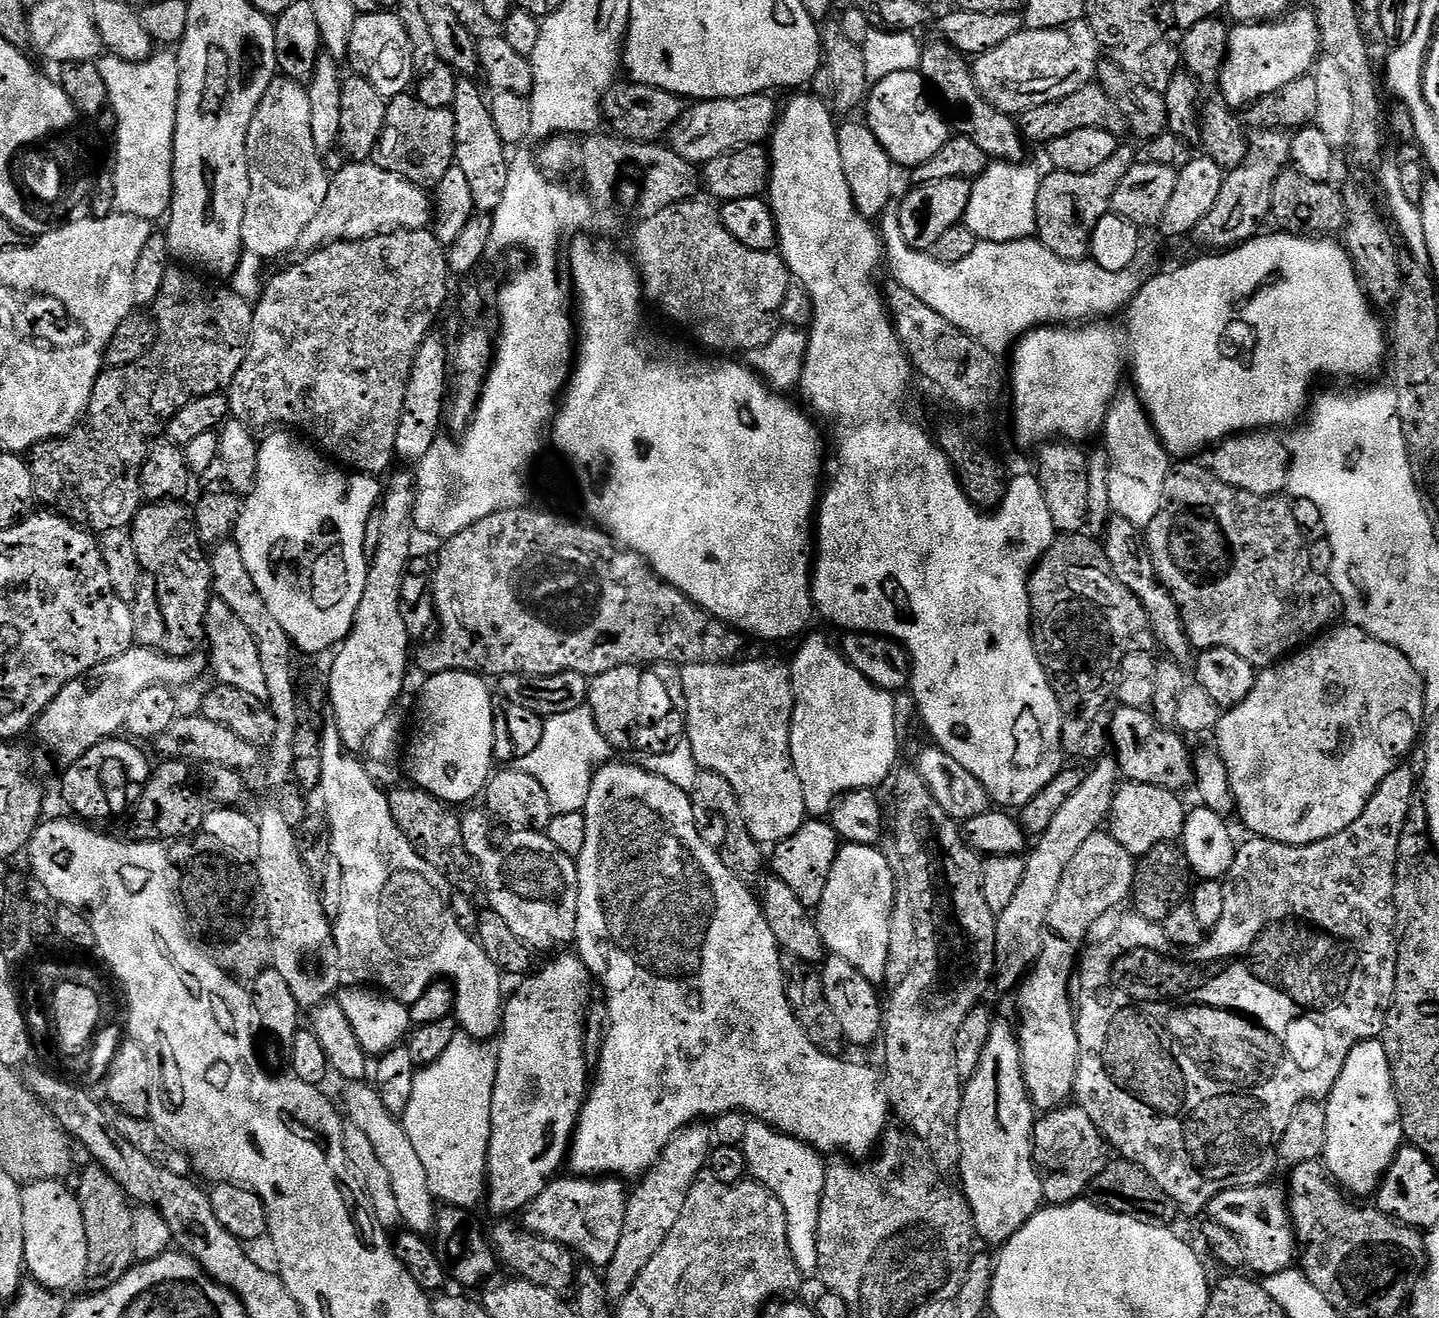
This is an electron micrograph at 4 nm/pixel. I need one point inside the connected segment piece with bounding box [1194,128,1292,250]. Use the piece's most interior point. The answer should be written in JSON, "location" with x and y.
{"location":[1246,200]}

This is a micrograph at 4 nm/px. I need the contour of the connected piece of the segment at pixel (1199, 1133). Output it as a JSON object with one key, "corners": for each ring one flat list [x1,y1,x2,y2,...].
{"corners":[[1401,766,1390,770,1390,774,1386,774,1386,778,1382,778,1378,790,1374,790,1370,802,1366,802,1366,810,1362,810,1362,814,1358,814,1358,818,1354,818,1354,822,1350,822,1350,826,1346,826,1346,830,1338,830,1338,834,1334,834,1330,838,1322,838,1313,844,1279,844,1273,840,1248,838,1245,844,1241,843,1237,847,1234,862,1222,881,1224,893,1226,894,1226,907,1222,910,1222,918,1217,922,1215,928,1205,935,1203,942,1197,948,1189,948,1183,954,1180,954,1184,956,1172,956,1174,946,1170,942,1170,938,1166,938,1163,927,1159,923,1156,923,1151,930,1148,930,1148,920,1135,914,1122,917,1117,922,1116,929,1101,944,1096,944,1089,952,1087,949,1083,953,1082,959,1078,964,1080,1000,1078,996,1078,1003,1074,1008,1076,1013,1076,1033,1078,1034,1078,1062,1076,1063,1076,1086,1074,1089,1075,1103,1083,1112,1090,1114,1090,1122,1094,1122,1094,1126,1098,1126,1098,1130,1108,1141,1111,1151,1117,1157,1129,1160,1131,1164,1137,1164,1142,1170,1146,1170,1146,1174,1150,1174,1150,1178,1154,1178,1154,1182,1158,1182,1158,1186,1162,1186,1162,1190,1166,1190,1166,1194,1170,1194,1170,1198,1174,1198,1177,1209,1183,1215,1184,1212,1188,1216,1196,1216,1199,1212,1201,1215,1207,1209,1208,1203,1218,1194,1222,1194,1222,1190,1253,1188,1255,1184,1271,1181,1273,1179,1271,1177,1272,1171,1278,1168,1276,1145,1280,1143,1282,1134,1286,1130,1286,1125,1290,1122,1290,1114,1294,1114,1294,1110,1298,1110,1298,1106,1302,1102,1307,1100,1323,1101,1332,1093,1334,1082,1338,1082,1338,1074,1342,1074,1342,1066,1346,1066,1346,1058,1355,1044,1383,1037,1384,1023,1388,1017,1388,1011,1392,1005,1394,990,1396,989,1396,967,1398,966,1396,903,1394,902,1394,886,1396,885,1394,874,1396,873,1396,863,1398,862,1398,842,1402,839,1402,826,1406,826,1406,814,1410,814,1410,806,1417,799,1417,796,1417,773,1415,776,1407,766]]}

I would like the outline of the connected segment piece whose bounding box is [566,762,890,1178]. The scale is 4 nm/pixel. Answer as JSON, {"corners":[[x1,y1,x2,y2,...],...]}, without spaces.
{"corners":[[616,763,605,764,603,768,596,769,593,775,590,794,583,810,586,818,586,846,582,846,582,854,575,857,578,874,578,926,574,948,589,973,595,979,597,976,604,987,604,996,608,999,608,1033,605,1034,604,1045,600,1048,600,1065,597,1068,595,1065,594,1079,580,1110,576,1131,572,1133,572,1143,566,1157,567,1167,572,1167,569,1169,575,1175,585,1178,600,1178,605,1174,616,1178,643,1177,666,1150,676,1132,706,1118,702,1116,715,1118,734,1111,761,1120,777,1132,785,1132,821,1154,849,1152,852,1155,849,1157,852,1158,871,1157,889,1127,888,1116,890,1120,890,1092,881,1073,879,1076,874,1069,867,1068,864,1064,851,1064,847,1058,823,1052,807,1037,806,1030,795,1016,792,1002,788,1000,785,974,779,965,780,947,776,944,774,930,770,930,770,922,766,922,761,901,752,897,753,889,749,885,730,874,730,870,726,870,719,851,713,845,711,848,704,841,703,834,696,829,698,812,691,795,674,786,674,782,647,772,639,763]]}

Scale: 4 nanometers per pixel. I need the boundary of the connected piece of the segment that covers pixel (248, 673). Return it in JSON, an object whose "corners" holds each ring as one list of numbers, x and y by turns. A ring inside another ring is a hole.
{"corners":[[219,598,208,602,204,619,204,639,206,648,212,651,210,668,216,671,216,680,234,690,244,692,257,702,267,701,266,673,262,670,262,659,259,657,258,644,250,630,242,624,234,611]]}

